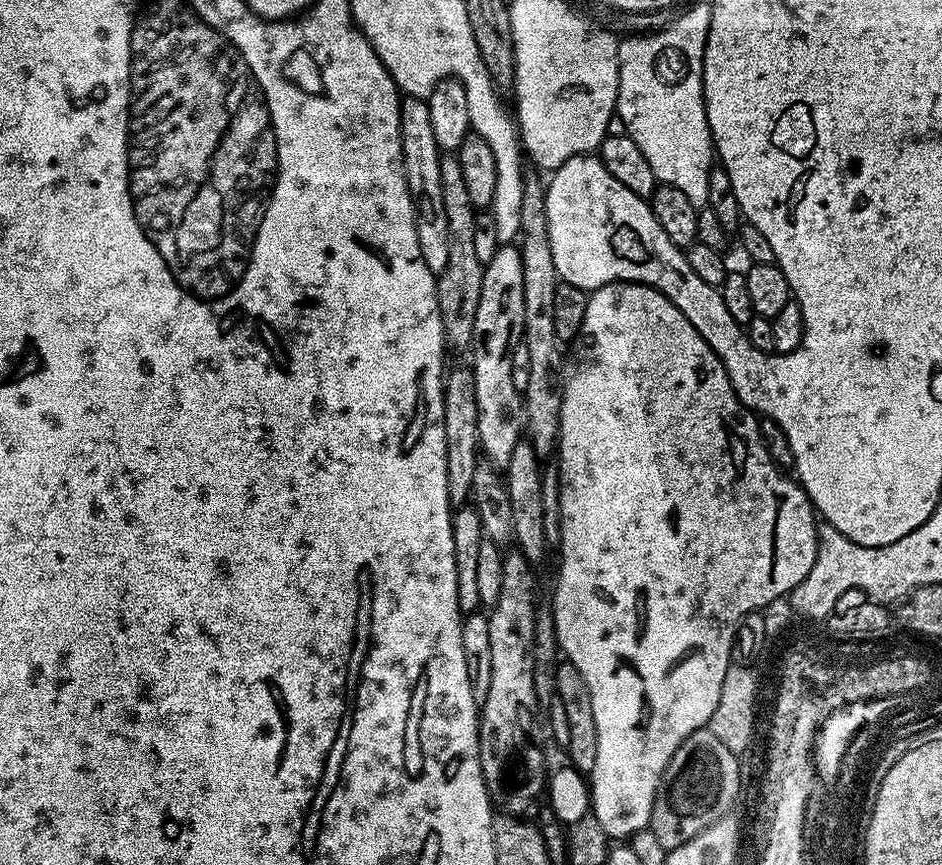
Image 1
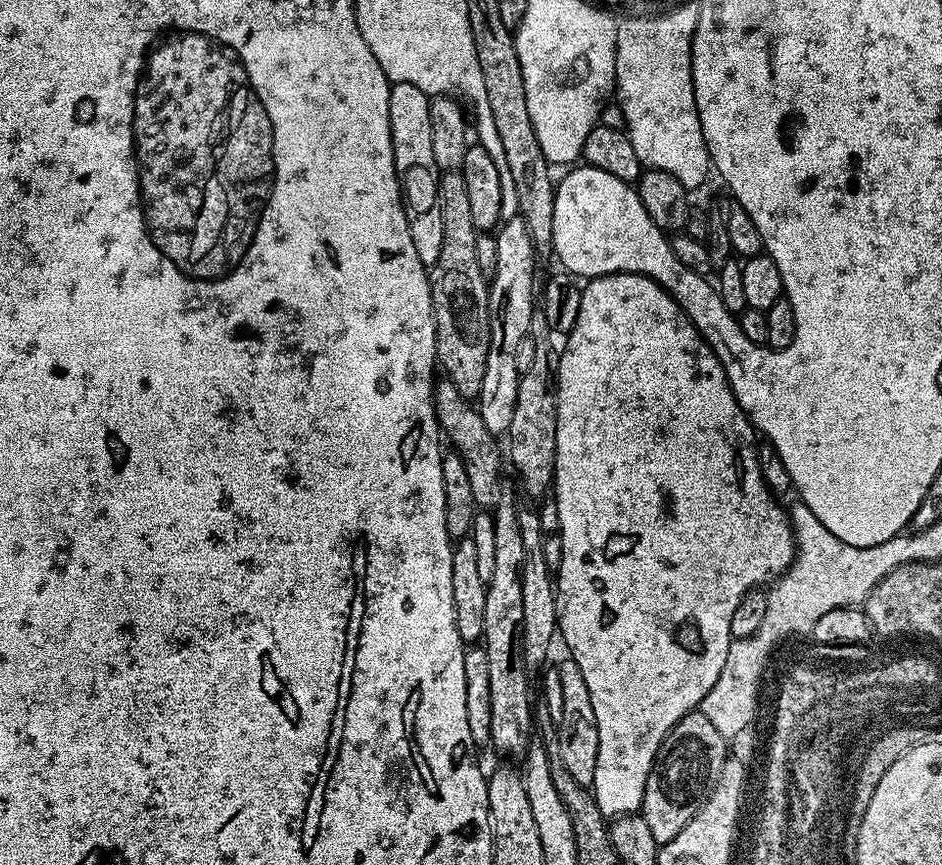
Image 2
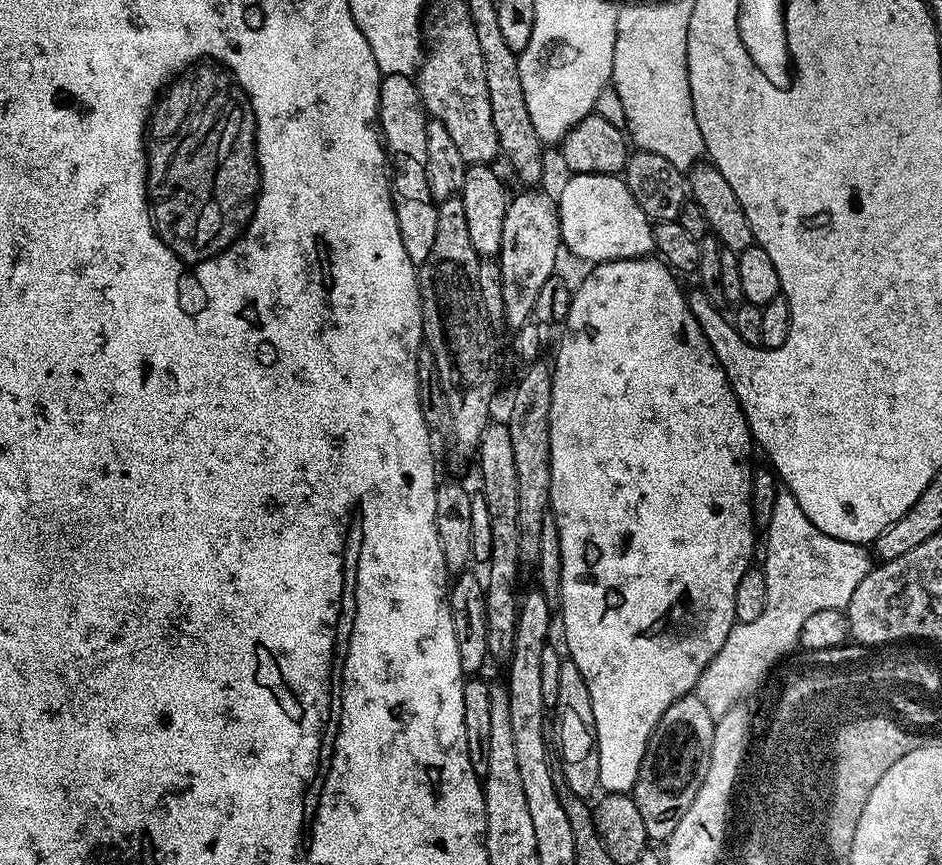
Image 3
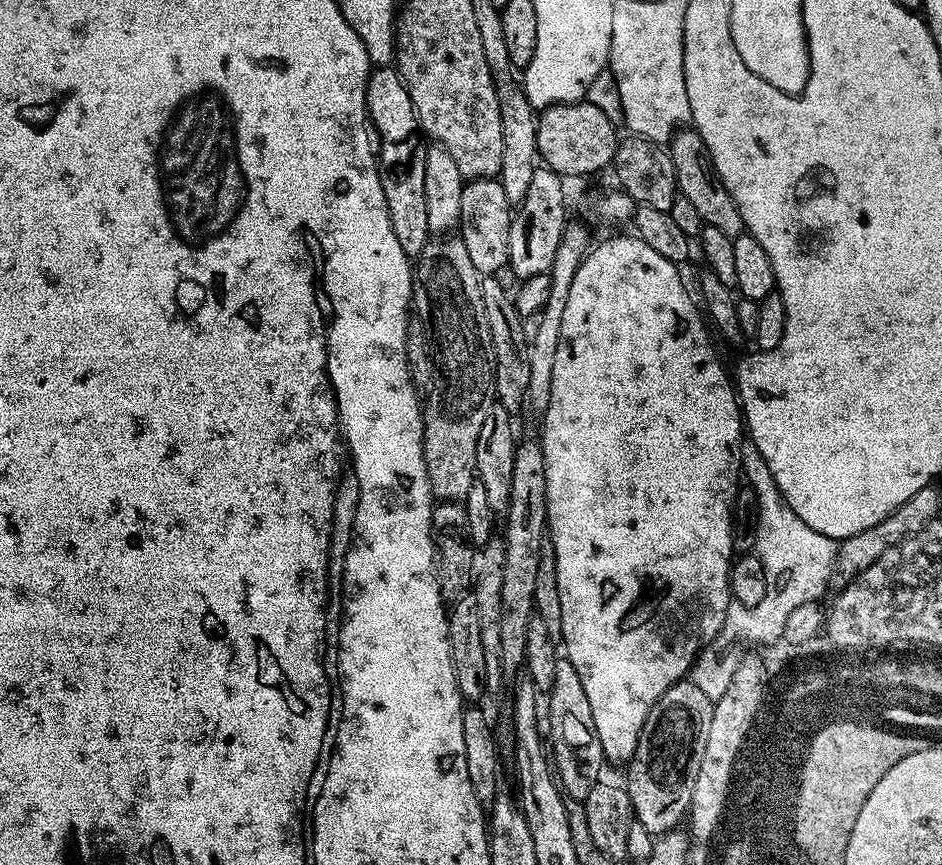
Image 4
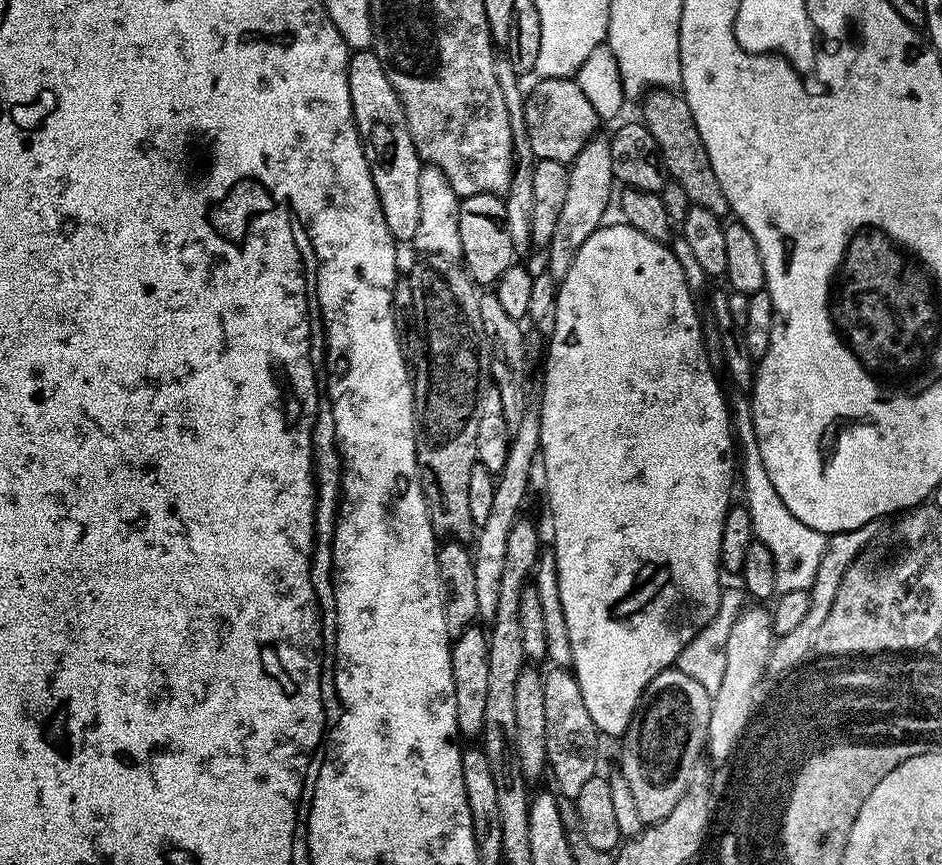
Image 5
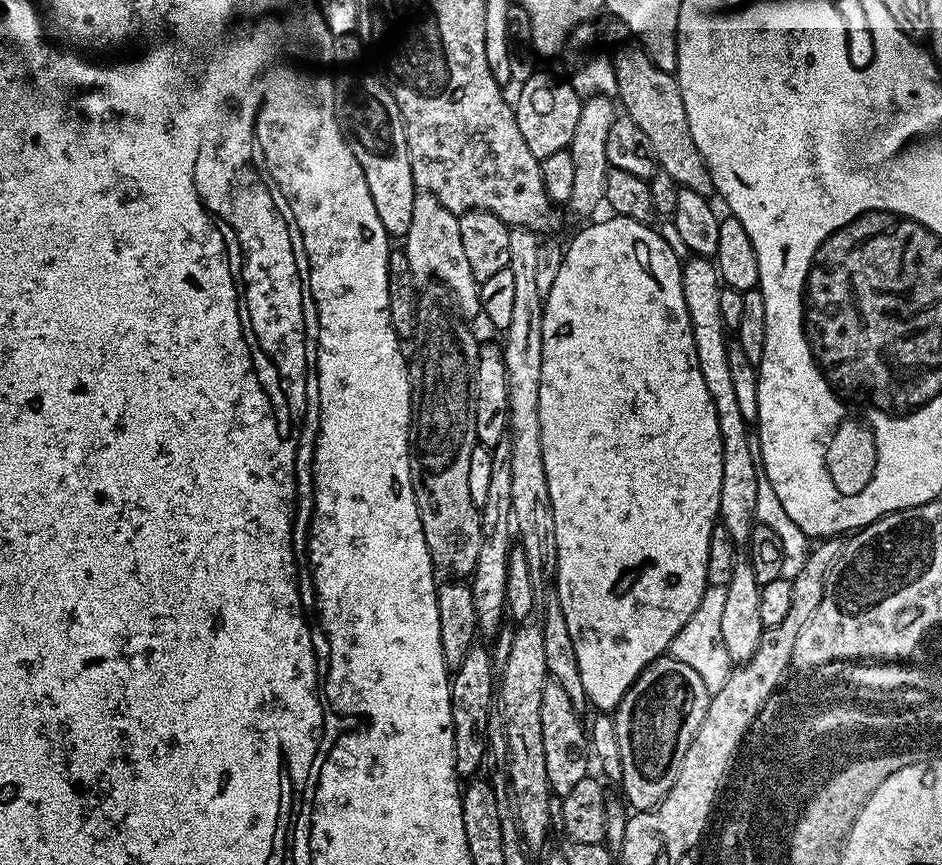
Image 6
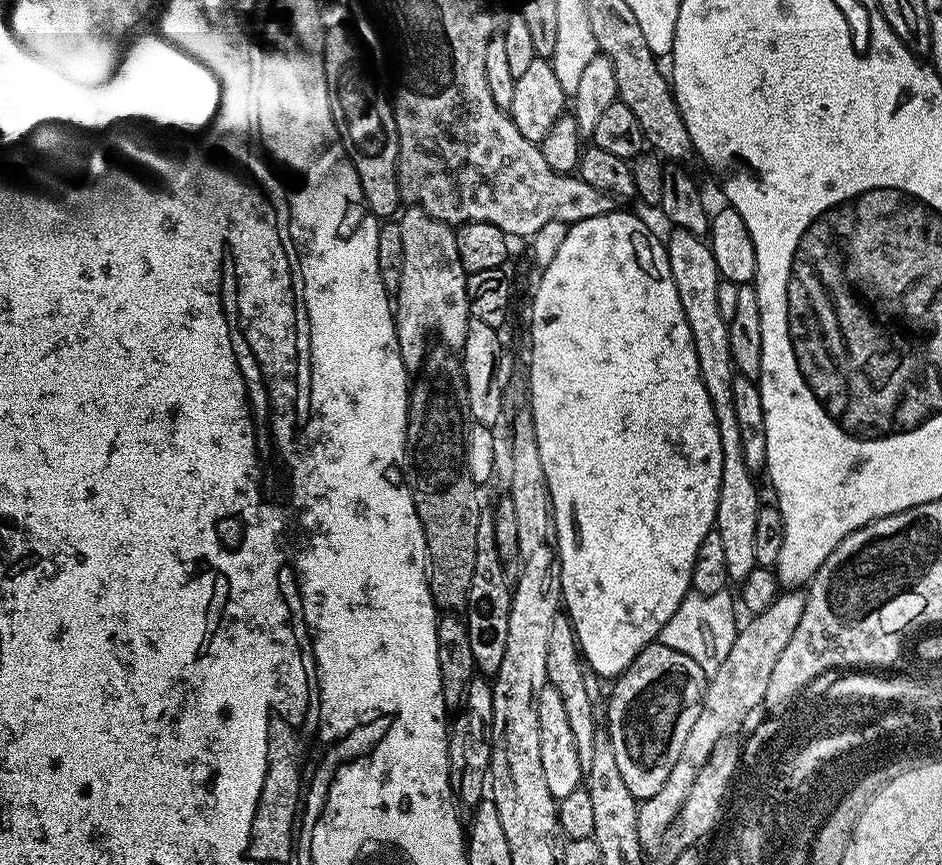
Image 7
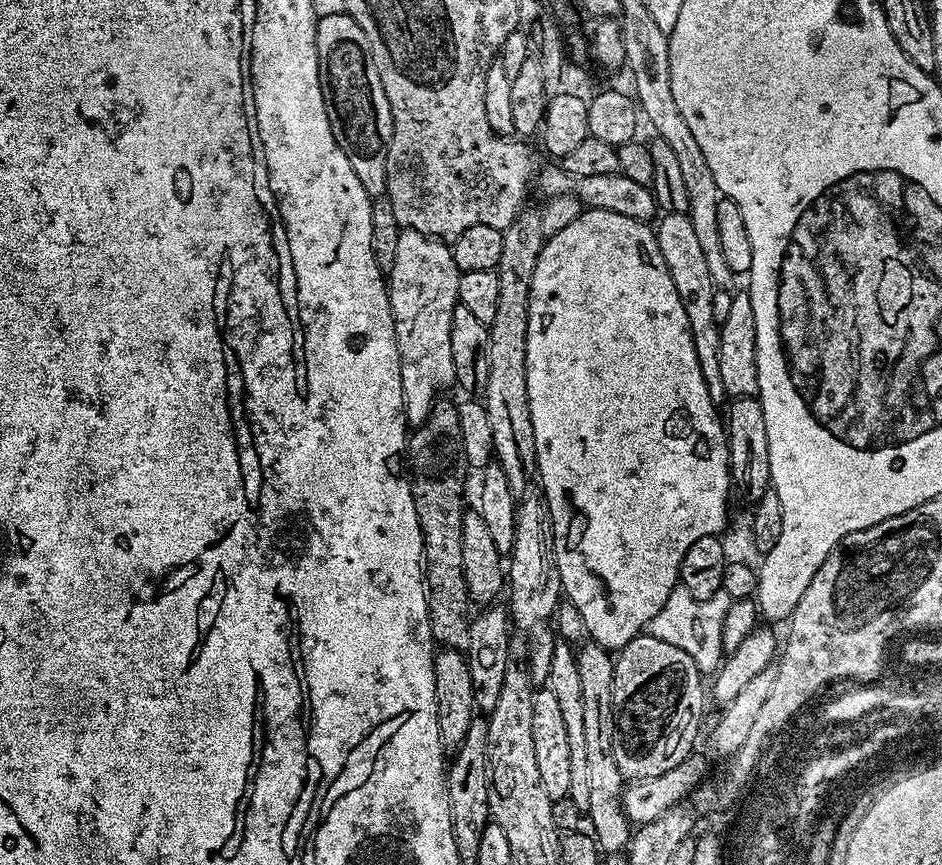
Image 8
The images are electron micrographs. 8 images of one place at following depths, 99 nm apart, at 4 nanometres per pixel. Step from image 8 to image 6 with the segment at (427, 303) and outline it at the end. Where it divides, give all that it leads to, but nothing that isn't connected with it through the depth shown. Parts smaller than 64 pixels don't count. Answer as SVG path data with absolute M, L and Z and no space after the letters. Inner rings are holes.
M417 191L414 210L411 211L410 230L407 236L403 237L402 249L409 256L410 268L417 281L428 282L435 278L452 293L457 309L465 317L472 318L475 312L477 315L481 311L480 289L462 247L459 225L460 216L446 210L446 206L442 206L442 202L434 198L434 194Z

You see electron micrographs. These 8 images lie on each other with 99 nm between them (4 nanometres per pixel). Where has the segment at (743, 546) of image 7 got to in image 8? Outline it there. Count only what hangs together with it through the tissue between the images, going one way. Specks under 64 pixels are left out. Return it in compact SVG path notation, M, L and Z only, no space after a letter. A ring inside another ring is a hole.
M665 213L655 227L658 248L662 250L662 262L666 262L666 270L670 278L674 278L674 290L678 290L678 298L682 298L682 310L686 310L686 318L690 322L690 334L694 338L694 354L698 354L698 366L702 366L702 378L706 378L706 386L710 390L710 398L717 405L723 405L726 397L722 386L722 373L718 371L718 346L720 345L720 325L714 318L714 287L711 282L706 256L699 239L695 236L687 213Z

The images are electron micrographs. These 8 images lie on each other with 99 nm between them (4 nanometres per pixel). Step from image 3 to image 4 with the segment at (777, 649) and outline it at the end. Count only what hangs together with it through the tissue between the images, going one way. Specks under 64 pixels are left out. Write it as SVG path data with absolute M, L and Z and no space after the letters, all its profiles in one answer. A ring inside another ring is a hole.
M745 443L742 458L744 459L743 479L756 491L756 497L760 503L761 529L788 528L788 537L784 540L784 557L781 558L776 572L774 568L774 583L769 587L766 598L762 598L762 602L758 602L758 606L742 606L735 602L729 604L722 630L697 654L696 660L692 664L690 669L692 684L698 686L698 690L702 690L702 694L706 694L706 698L710 698L713 702L722 698L722 694L726 694L726 686L730 686L730 678L734 676L734 670L738 670L738 662L751 649L748 647L751 644L772 644L775 640L779 641L786 630L786 618L790 618L790 613L797 606L806 606L806 602L823 601L823 596L828 592L828 583L830 585L833 583L836 574L837 541L832 540L826 534L818 534L818 530L810 530L810 526L806 526L806 522L802 522L802 518L798 518L798 514L794 514L794 510L778 490L778 482L774 482L774 474L770 474L770 466L766 466L766 458L762 458L762 454L758 454L758 450L752 443Z

